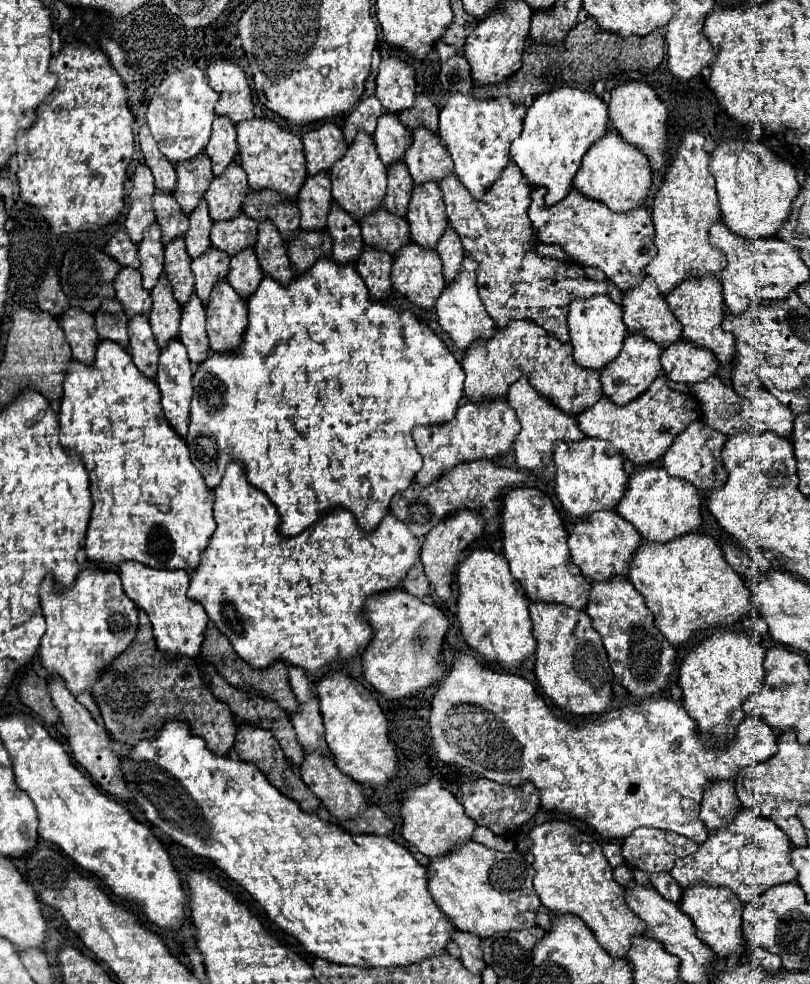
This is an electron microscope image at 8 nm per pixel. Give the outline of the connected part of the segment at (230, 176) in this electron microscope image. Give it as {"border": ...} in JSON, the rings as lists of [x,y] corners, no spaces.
{"border":[[[232,163],[228,171],[212,179],[212,185],[204,195],[210,209],[210,219],[216,223],[234,219],[242,211],[242,203],[248,191],[250,187],[244,169],[238,163]]]}

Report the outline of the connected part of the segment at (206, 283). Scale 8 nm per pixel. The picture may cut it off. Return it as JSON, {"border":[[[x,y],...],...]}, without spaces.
{"border":[[[214,247],[202,257],[192,261],[192,273],[196,277],[196,295],[202,299],[204,307],[208,305],[212,287],[220,279],[226,279],[228,271],[230,271],[230,257]]]}

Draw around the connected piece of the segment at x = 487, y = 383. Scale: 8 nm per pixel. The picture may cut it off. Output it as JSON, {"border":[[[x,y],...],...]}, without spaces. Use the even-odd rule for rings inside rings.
{"border":[[[510,321],[508,327],[496,329],[492,339],[474,343],[464,355],[462,369],[466,373],[464,393],[470,401],[506,399],[510,385],[520,377],[530,379],[530,385],[542,397],[574,417],[602,399],[600,373],[578,367],[572,357],[570,343],[564,345],[558,339],[546,335],[546,331],[532,321]]]}

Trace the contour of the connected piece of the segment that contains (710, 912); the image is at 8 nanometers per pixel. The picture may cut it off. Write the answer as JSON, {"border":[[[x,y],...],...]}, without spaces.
{"border":[[[694,885],[684,891],[680,909],[692,917],[696,925],[696,935],[708,945],[721,959],[732,955],[739,959],[744,953],[744,937],[742,937],[742,909],[744,903],[728,889],[728,887],[704,887]]]}

